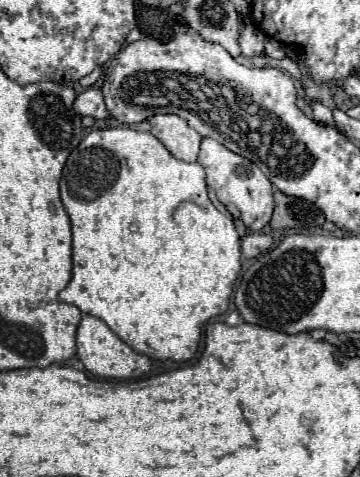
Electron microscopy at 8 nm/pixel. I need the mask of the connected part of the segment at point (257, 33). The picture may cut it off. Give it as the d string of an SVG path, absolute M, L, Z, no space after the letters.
M248 23L242 33L240 33L240 49L242 49L242 55L246 57L252 57L252 55L262 55L264 53L264 33L254 25L254 23Z

